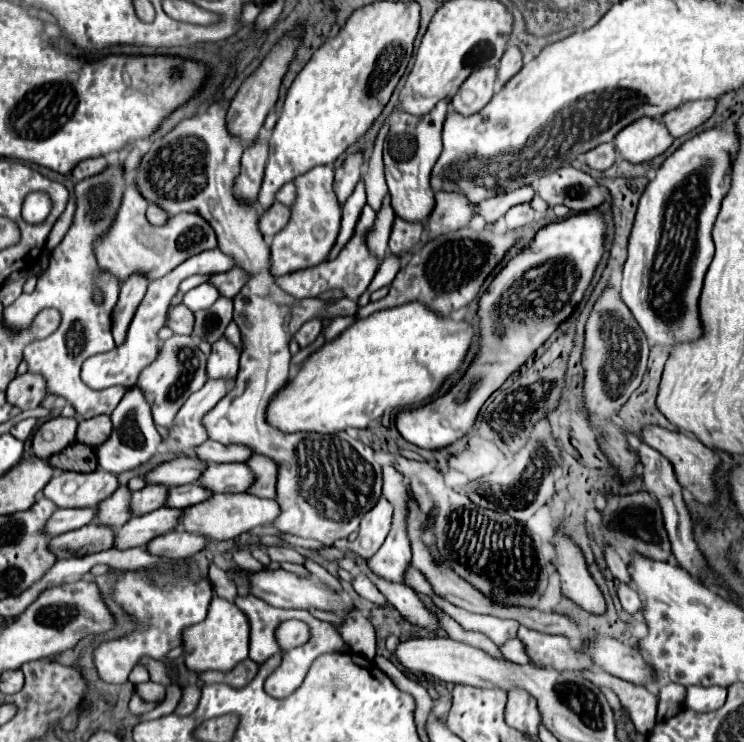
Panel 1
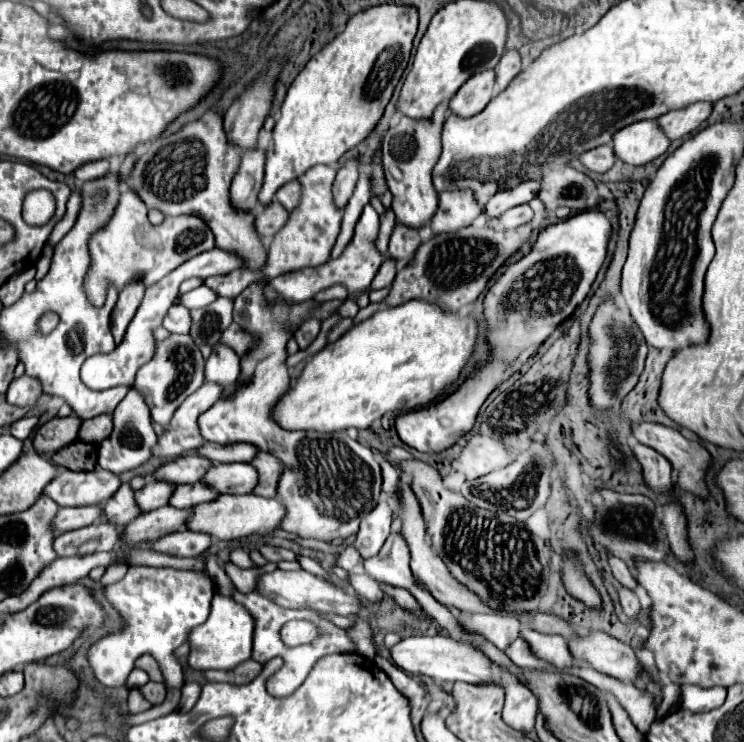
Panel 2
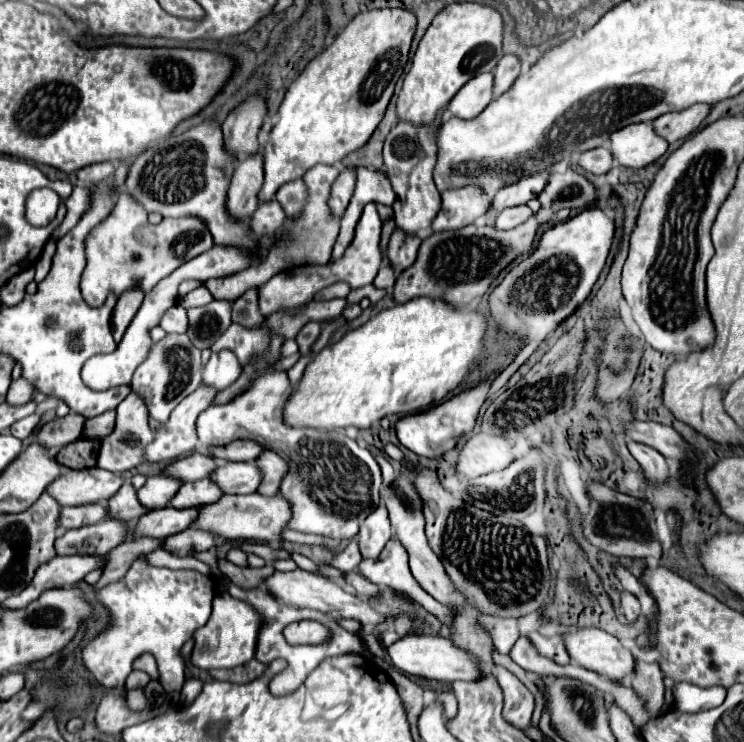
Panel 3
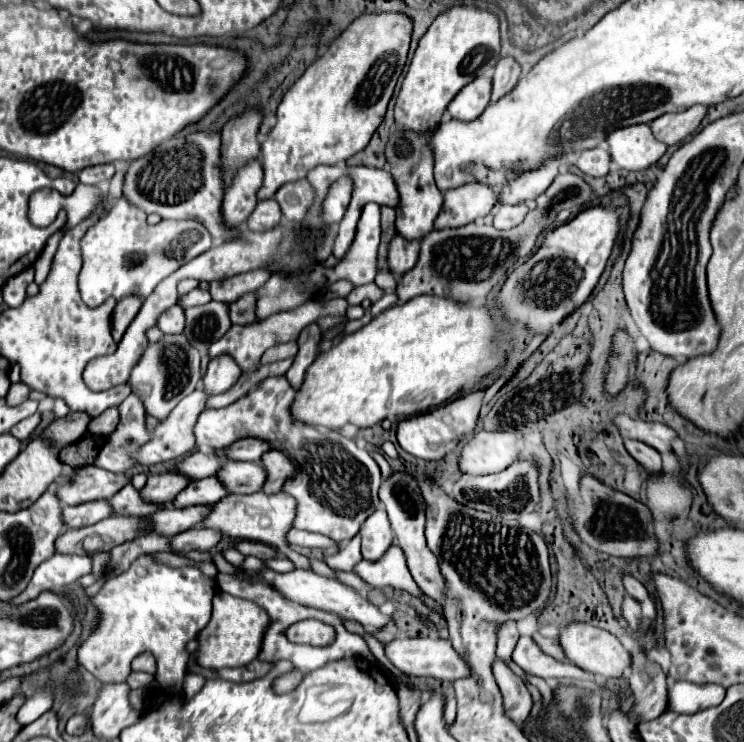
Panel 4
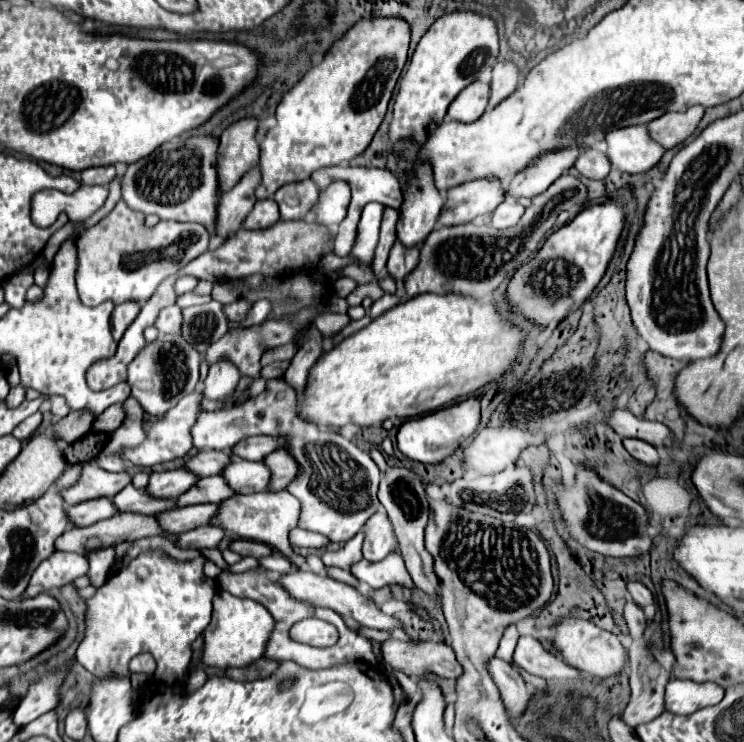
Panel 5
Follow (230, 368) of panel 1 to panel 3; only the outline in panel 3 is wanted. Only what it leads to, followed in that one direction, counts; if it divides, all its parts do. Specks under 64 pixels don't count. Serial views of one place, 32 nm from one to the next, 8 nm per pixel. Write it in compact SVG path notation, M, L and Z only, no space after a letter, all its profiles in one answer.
M216 352L216 356L210 356L204 366L204 384L224 390L234 384L240 374L240 362L236 360L236 356L232 356L232 352Z

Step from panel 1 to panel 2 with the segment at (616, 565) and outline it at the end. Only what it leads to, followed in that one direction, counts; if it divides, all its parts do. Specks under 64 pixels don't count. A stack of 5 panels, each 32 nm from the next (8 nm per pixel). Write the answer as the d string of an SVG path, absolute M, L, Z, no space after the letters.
M608 554L608 564L610 564L610 568L612 568L614 578L616 578L622 586L636 590L638 584L636 584L634 576L630 574L630 570L628 570L628 566L626 566L626 562L624 562L622 558L618 558L618 556L614 556L614 554Z

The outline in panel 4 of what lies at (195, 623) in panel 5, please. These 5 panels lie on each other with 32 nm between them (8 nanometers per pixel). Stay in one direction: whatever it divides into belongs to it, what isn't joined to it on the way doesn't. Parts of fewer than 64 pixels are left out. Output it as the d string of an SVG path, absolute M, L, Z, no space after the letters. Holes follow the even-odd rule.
M94 554L92 558L94 558L94 568L92 568L92 572L94 572L98 578L102 578L104 570L106 570L106 566L108 566L108 562L110 562L110 554ZM140 556L122 576L108 580L104 588L92 598L94 606L100 610L100 624L80 646L80 664L90 670L102 684L124 682L130 674L130 662L138 654L150 652L158 662L158 684L168 692L180 692L188 662L186 642L196 638L196 634L208 624L212 612L214 586L216 582L212 578L206 578L198 568L170 568L164 564L156 564L152 556Z

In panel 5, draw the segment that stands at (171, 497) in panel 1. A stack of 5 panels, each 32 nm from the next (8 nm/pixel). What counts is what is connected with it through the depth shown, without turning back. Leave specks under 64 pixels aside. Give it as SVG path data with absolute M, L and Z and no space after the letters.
M208 476L200 478L192 488L178 496L176 506L192 506L192 504L220 504L222 500L234 496L230 486L224 482L222 476Z

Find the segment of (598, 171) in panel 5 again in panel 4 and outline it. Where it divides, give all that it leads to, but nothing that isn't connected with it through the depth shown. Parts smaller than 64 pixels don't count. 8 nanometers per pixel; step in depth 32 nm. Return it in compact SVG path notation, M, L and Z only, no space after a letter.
M592 148L592 150L584 150L578 160L576 160L576 166L584 172L584 174L590 174L590 176L606 176L610 172L610 166L612 166L612 158L608 156L606 150L602 148Z

